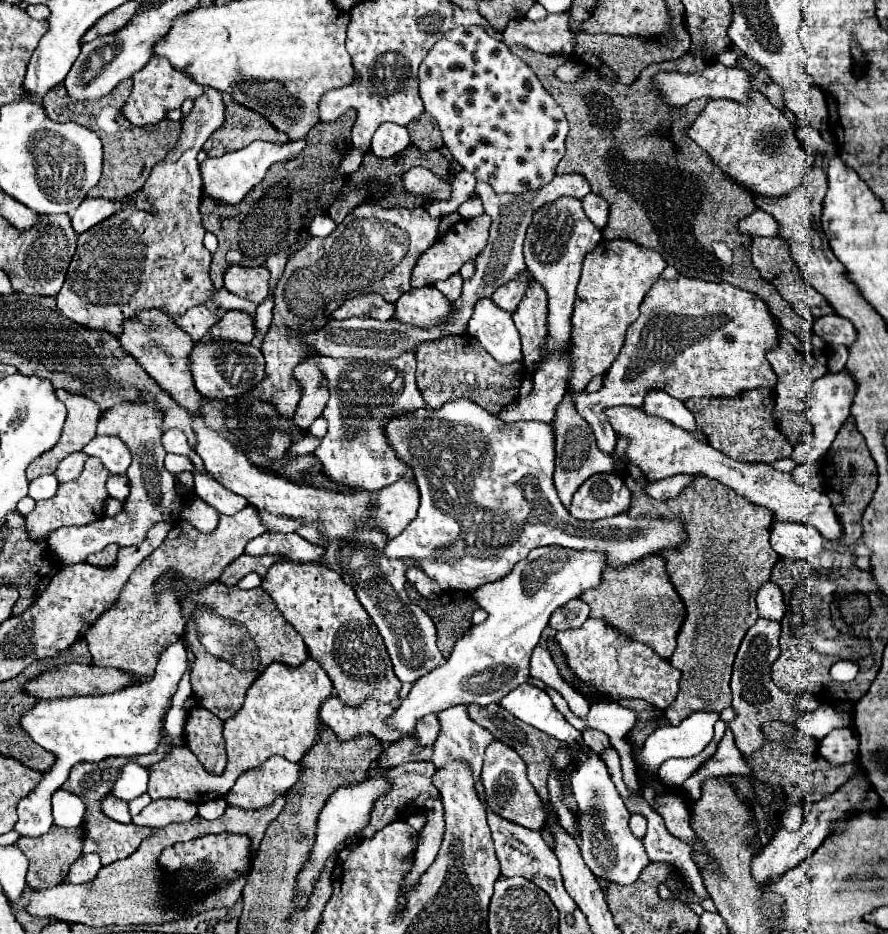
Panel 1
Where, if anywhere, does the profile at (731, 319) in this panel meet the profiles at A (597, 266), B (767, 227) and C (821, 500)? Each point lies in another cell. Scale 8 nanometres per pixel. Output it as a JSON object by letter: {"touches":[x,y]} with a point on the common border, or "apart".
{"A":{"touches":[630,324]},"B":"apart","C":{"touches":[616,406]}}

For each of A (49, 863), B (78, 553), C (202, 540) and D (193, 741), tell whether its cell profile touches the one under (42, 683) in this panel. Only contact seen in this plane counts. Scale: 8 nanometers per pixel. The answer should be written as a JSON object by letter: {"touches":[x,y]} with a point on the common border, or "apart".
{"A":"apart","B":"apart","C":{"touches":[118,668]},"D":"apart"}

